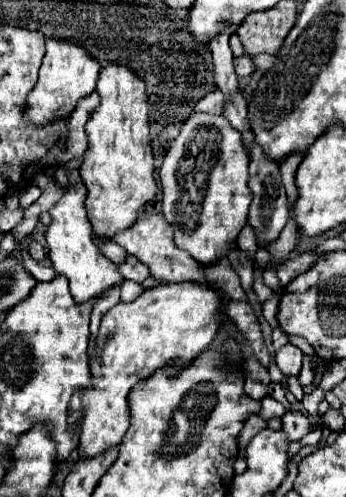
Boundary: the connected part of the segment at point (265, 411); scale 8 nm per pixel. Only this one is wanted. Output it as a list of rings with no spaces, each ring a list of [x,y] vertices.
[[[266,395],[262,401],[262,407],[260,407],[260,411],[258,411],[258,415],[262,417],[262,419],[266,419],[266,421],[270,421],[272,417],[282,417],[284,415],[284,409],[282,409],[282,405],[274,399],[274,397],[270,397],[270,395]]]

